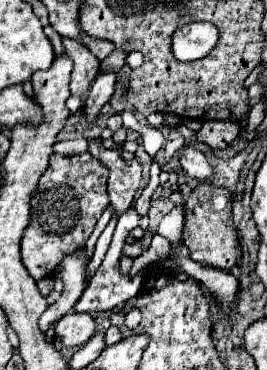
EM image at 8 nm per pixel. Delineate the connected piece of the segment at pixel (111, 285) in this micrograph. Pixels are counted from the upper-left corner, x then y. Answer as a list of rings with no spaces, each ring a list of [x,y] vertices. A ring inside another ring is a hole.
[[[131,206],[125,214],[121,214],[121,218],[117,220],[117,228],[115,228],[115,232],[113,232],[113,240],[111,240],[111,246],[109,246],[109,250],[107,250],[107,254],[105,254],[105,260],[103,260],[103,264],[99,266],[99,270],[95,272],[95,276],[91,278],[91,282],[89,282],[89,286],[85,288],[85,292],[83,292],[83,296],[79,298],[79,302],[75,304],[75,312],[89,312],[89,314],[93,314],[93,312],[103,312],[103,310],[113,310],[119,302],[125,302],[125,300],[129,300],[129,298],[133,298],[133,296],[137,296],[137,292],[141,290],[141,280],[145,280],[145,268],[139,272],[139,274],[135,274],[135,276],[129,276],[129,274],[121,274],[119,272],[119,260],[121,260],[121,256],[123,256],[123,246],[125,246],[125,238],[129,236],[129,232],[133,230],[133,228],[137,228],[139,226],[139,216],[137,216],[137,212],[135,212],[135,208]]]

